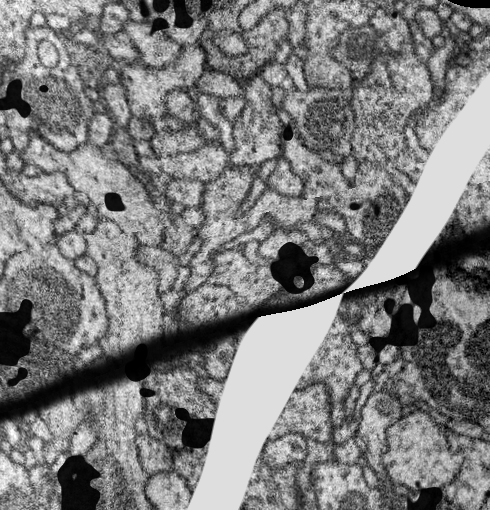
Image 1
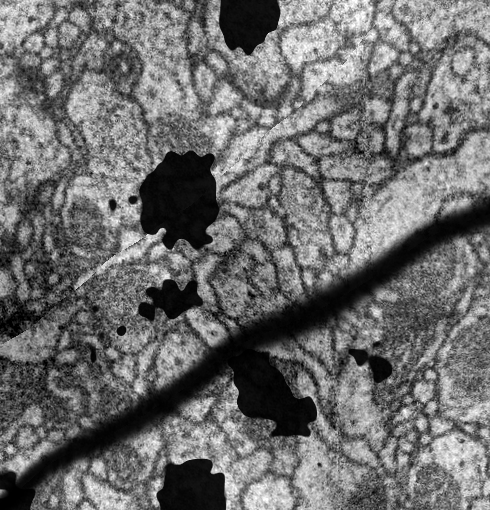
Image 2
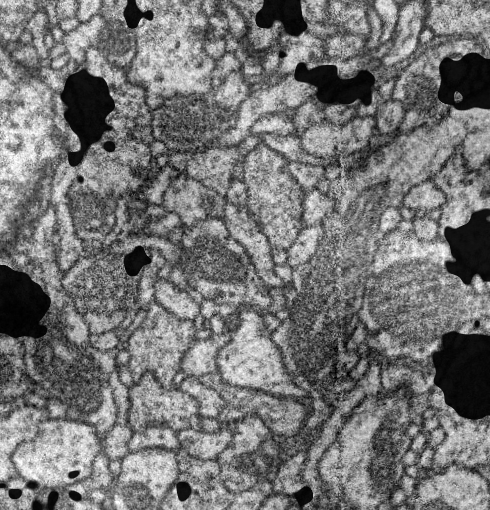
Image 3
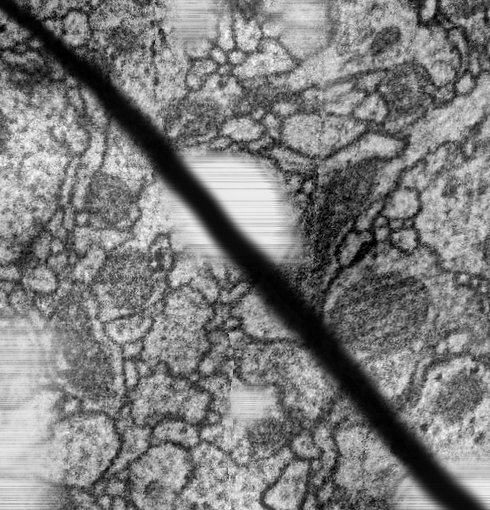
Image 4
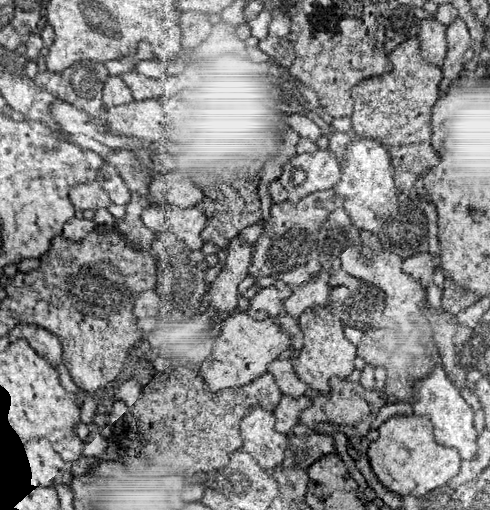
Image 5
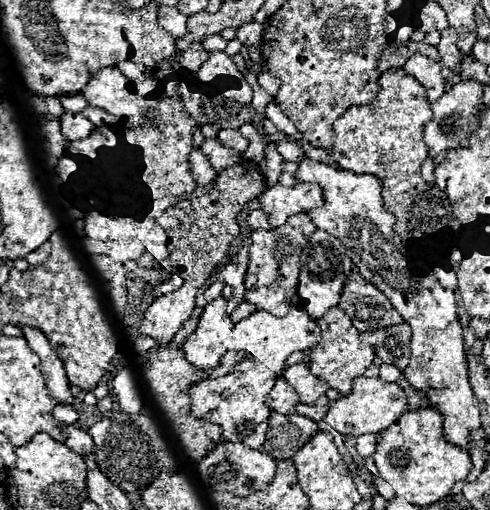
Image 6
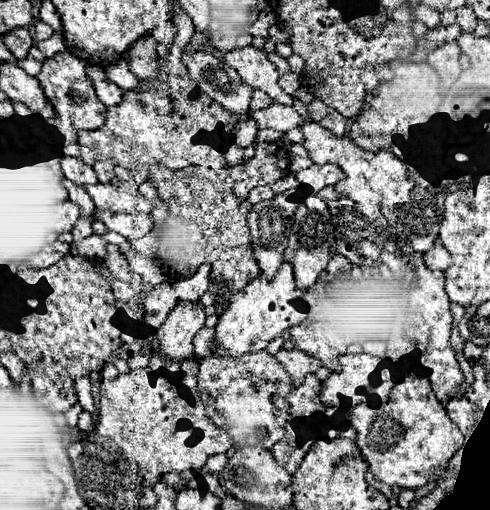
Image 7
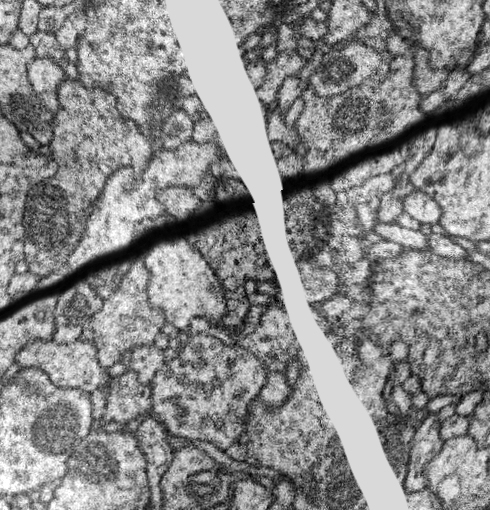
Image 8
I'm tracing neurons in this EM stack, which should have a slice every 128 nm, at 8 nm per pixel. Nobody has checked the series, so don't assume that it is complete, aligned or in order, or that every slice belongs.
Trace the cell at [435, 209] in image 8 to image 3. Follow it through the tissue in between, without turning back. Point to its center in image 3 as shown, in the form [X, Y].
[425, 197]

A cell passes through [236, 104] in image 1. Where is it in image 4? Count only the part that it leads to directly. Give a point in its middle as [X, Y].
[248, 32]

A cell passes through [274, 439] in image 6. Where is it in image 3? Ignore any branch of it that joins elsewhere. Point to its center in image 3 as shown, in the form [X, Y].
[154, 437]

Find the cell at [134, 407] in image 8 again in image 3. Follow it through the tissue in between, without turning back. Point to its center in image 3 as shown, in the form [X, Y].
[211, 403]

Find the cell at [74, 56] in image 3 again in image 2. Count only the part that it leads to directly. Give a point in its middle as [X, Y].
[92, 54]

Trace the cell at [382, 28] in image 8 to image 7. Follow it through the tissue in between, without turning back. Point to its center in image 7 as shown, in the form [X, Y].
[164, 35]

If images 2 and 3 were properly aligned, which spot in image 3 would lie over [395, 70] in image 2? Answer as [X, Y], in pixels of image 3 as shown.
[373, 61]

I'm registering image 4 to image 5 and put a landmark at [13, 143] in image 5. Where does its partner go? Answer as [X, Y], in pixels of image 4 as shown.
[477, 154]

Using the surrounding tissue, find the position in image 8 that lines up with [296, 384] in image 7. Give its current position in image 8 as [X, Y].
[153, 379]

